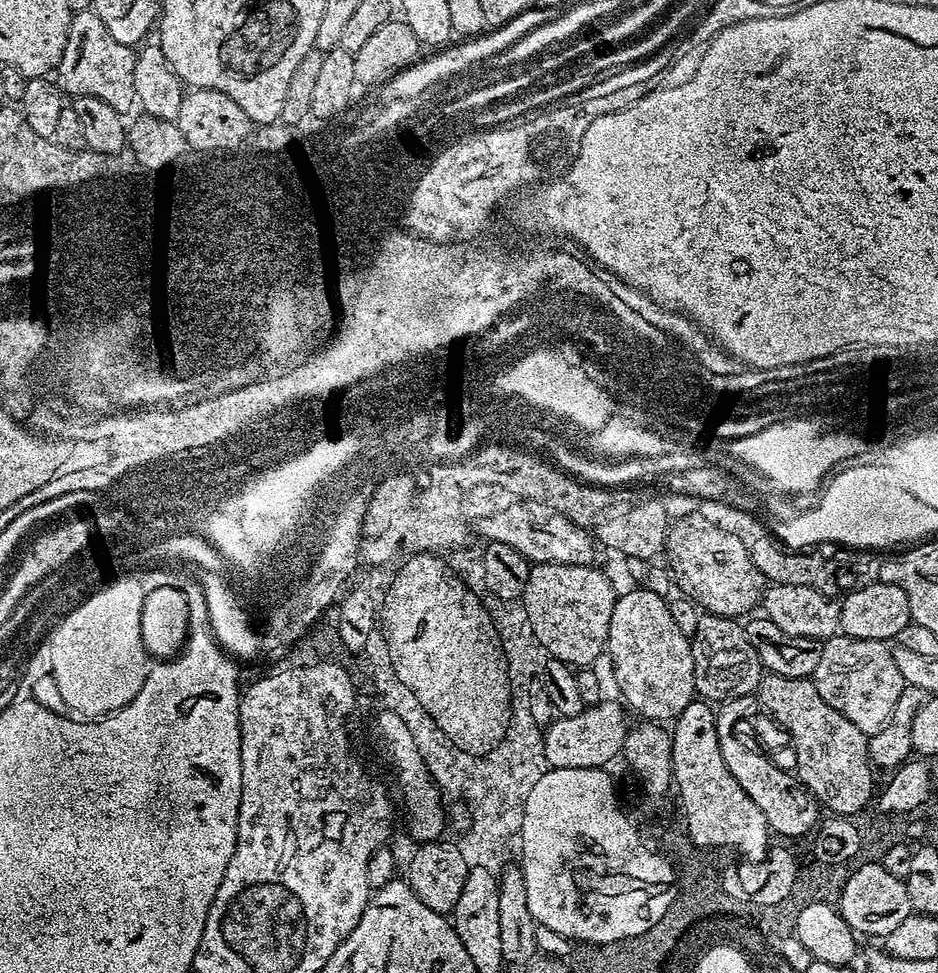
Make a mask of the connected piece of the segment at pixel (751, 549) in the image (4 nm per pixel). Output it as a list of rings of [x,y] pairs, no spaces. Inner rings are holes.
[[[767,534],[748,546],[748,553],[765,581],[786,586],[810,586],[833,598],[852,592],[855,588],[870,586],[880,578],[881,557],[872,550],[839,544],[822,544],[811,550],[801,550],[783,544],[775,535]]]

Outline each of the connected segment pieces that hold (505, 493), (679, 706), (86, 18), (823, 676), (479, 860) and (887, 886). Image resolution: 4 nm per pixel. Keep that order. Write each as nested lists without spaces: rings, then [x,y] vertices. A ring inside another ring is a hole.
[[[497,482],[475,485],[467,519],[475,531],[477,528],[485,536],[485,541],[512,546],[532,564],[592,564],[595,561],[597,545],[589,529],[570,522],[570,518],[553,512],[545,504],[515,496]]]
[[[639,586],[631,590],[616,597],[614,614],[610,614],[606,656],[612,659],[612,672],[623,703],[633,713],[636,711],[637,717],[672,722],[697,695],[692,642],[678,630],[665,597]]]
[[[89,10],[75,13],[70,22],[66,50],[62,54],[58,69],[60,91],[72,98],[102,98],[102,102],[114,106],[114,110],[128,114],[131,108],[137,107],[134,94],[135,61],[133,45],[117,42],[96,12]]]
[[[843,634],[823,641],[822,658],[810,679],[818,694],[822,694],[822,702],[850,718],[850,722],[854,722],[854,726],[869,738],[890,722],[905,686],[898,662],[894,662],[892,648],[885,641]]]
[[[509,725],[508,731],[499,740],[498,745],[488,750],[485,755],[466,754],[462,751],[460,756],[447,756],[438,759],[437,756],[428,756],[424,763],[429,777],[445,795],[465,802],[472,812],[472,826],[468,833],[468,841],[464,844],[464,857],[471,868],[482,868],[494,873],[503,871],[509,865],[510,852],[514,850],[525,816],[525,804],[535,783],[548,771],[545,762],[543,729],[526,728],[515,729]]]
[[[864,862],[857,872],[852,872],[843,881],[838,907],[842,918],[851,926],[853,932],[864,936],[883,938],[904,921],[912,911],[910,894],[903,879],[895,877],[880,862]],[[864,935],[864,936],[863,936]]]

